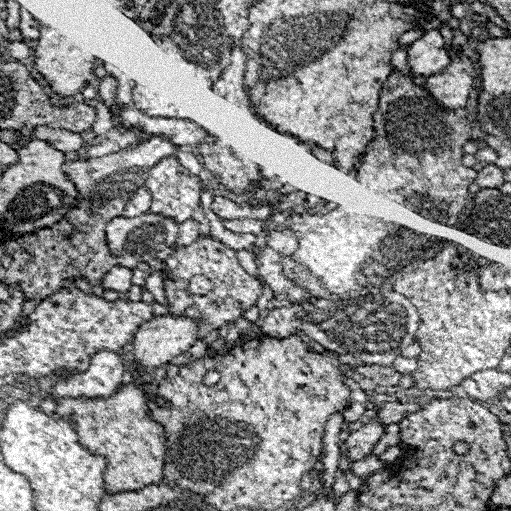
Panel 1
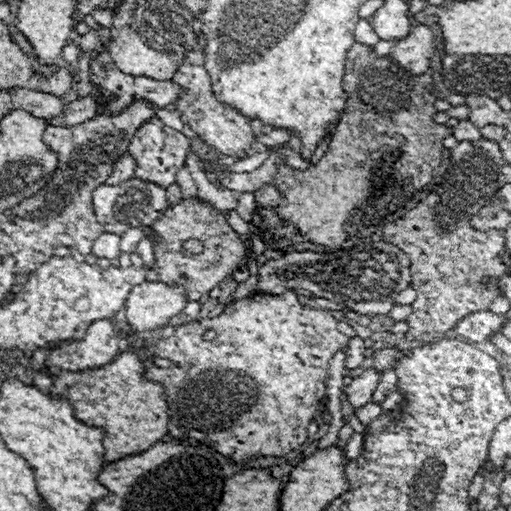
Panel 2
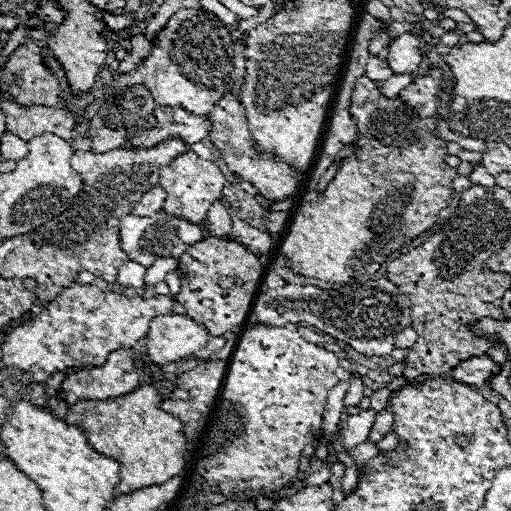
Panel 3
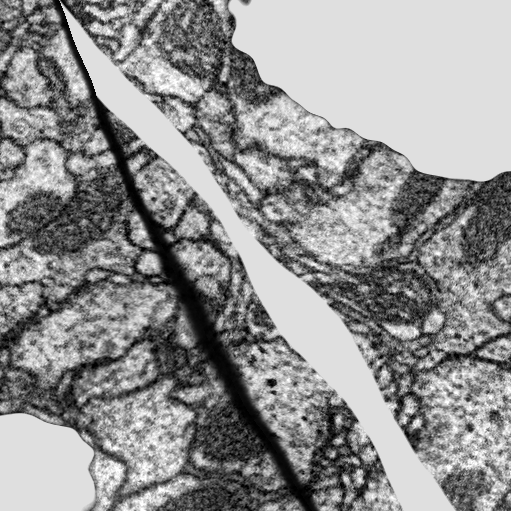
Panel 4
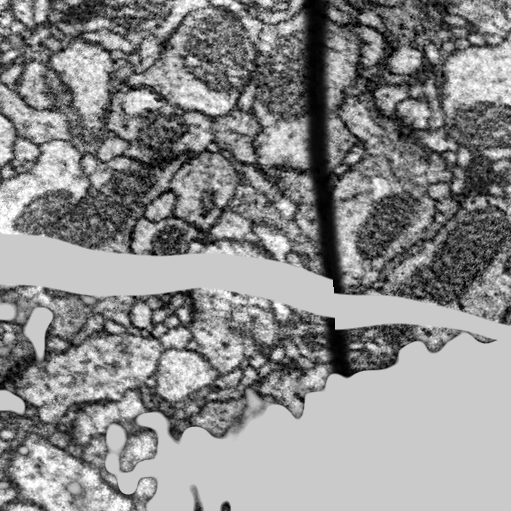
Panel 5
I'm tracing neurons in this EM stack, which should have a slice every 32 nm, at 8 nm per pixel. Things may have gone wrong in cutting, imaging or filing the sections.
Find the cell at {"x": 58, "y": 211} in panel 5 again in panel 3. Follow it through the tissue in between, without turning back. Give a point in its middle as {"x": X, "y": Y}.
{"x": 40, "y": 189}

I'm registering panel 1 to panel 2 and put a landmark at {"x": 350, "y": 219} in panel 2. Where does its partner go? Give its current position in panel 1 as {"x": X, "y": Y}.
{"x": 361, "y": 269}

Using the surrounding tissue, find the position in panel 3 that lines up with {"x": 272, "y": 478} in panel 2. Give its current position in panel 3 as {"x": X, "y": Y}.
{"x": 260, "y": 508}

